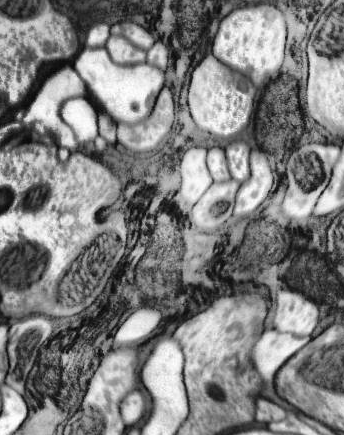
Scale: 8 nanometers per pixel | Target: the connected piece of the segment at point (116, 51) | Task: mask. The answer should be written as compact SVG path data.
M109 37L105 49L109 51L109 57L113 63L119 65L135 65L135 63L143 63L145 61L145 51L137 49L135 45L129 45L129 41L125 41L125 37Z

